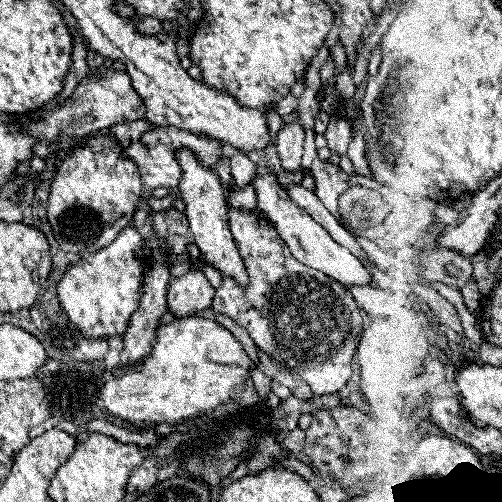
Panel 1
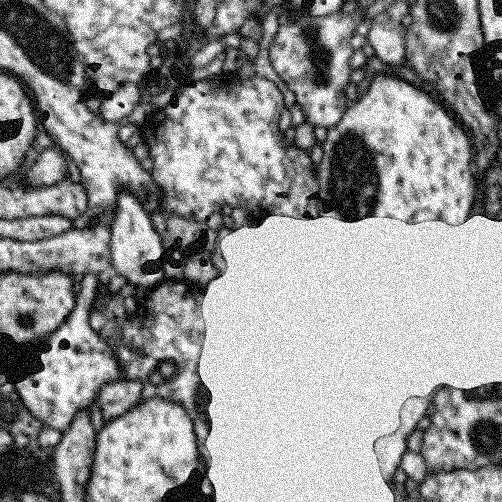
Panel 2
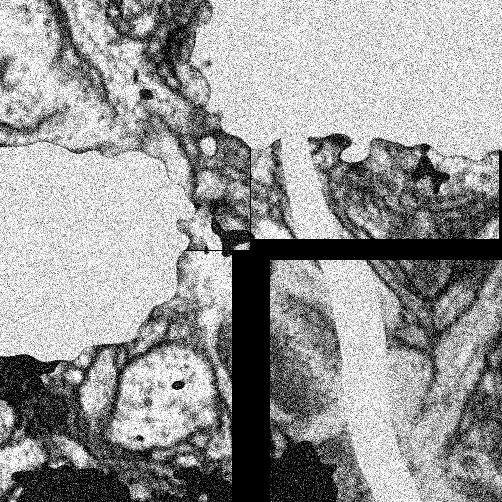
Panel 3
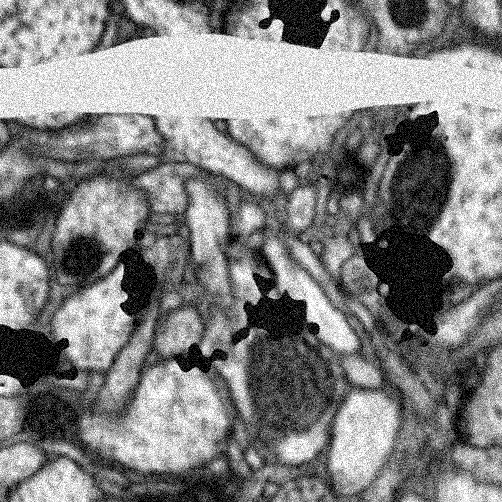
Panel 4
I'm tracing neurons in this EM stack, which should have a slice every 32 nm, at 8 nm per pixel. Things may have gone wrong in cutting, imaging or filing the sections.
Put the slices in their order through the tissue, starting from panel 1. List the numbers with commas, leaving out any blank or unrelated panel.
1, 4, 3, 2

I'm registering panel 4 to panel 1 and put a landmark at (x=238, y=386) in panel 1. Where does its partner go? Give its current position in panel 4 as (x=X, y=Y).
(x=211, y=450)

